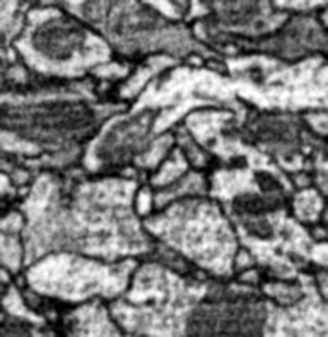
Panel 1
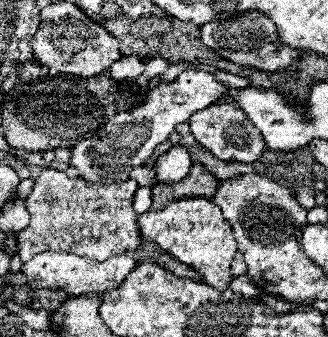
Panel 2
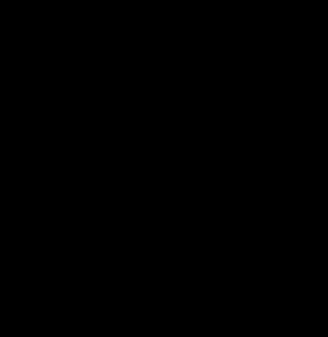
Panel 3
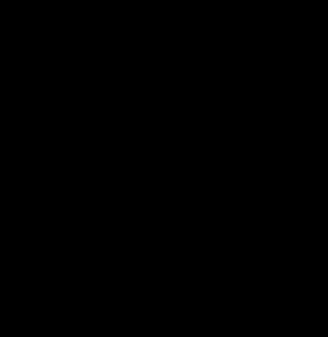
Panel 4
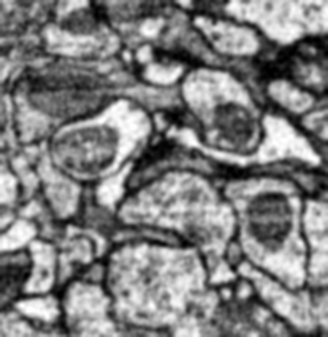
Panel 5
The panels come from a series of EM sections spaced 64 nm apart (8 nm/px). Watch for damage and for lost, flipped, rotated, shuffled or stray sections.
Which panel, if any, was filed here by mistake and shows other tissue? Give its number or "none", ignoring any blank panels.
none

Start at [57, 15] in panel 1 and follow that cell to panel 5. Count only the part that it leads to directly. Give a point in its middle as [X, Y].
[74, 30]

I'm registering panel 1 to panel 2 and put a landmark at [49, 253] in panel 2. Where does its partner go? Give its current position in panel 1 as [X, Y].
[51, 256]

